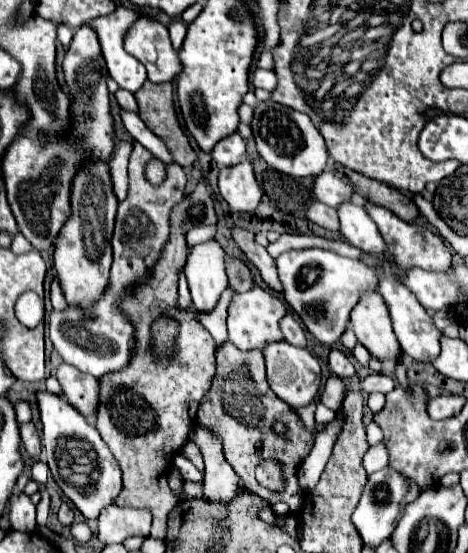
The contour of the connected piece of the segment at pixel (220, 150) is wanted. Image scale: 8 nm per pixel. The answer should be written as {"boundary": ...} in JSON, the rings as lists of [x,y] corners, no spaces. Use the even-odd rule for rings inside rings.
{"boundary":[[[239,133],[229,135],[227,139],[223,139],[221,143],[215,145],[215,149],[211,151],[211,157],[215,159],[215,163],[219,167],[233,167],[237,163],[241,163],[245,159],[245,139]]]}

